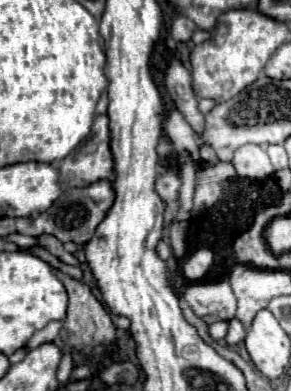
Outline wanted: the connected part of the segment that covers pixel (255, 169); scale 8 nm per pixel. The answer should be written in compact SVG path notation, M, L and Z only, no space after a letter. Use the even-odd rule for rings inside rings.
M244 144L244 146L240 146L234 152L232 164L234 164L238 176L246 176L246 178L274 174L274 166L272 166L266 150L262 150L256 144Z

